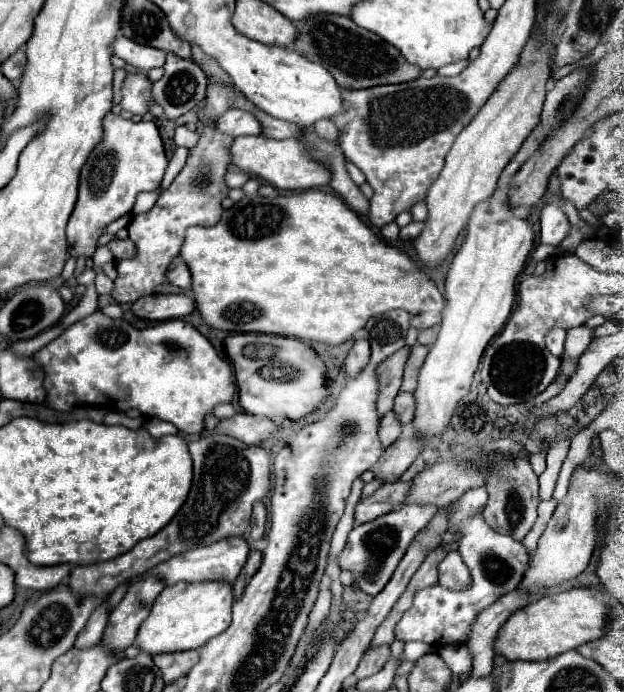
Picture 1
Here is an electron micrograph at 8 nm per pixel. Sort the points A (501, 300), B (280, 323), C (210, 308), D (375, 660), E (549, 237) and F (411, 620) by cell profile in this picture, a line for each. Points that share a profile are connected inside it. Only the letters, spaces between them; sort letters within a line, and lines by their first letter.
A
B C
D
E
F

